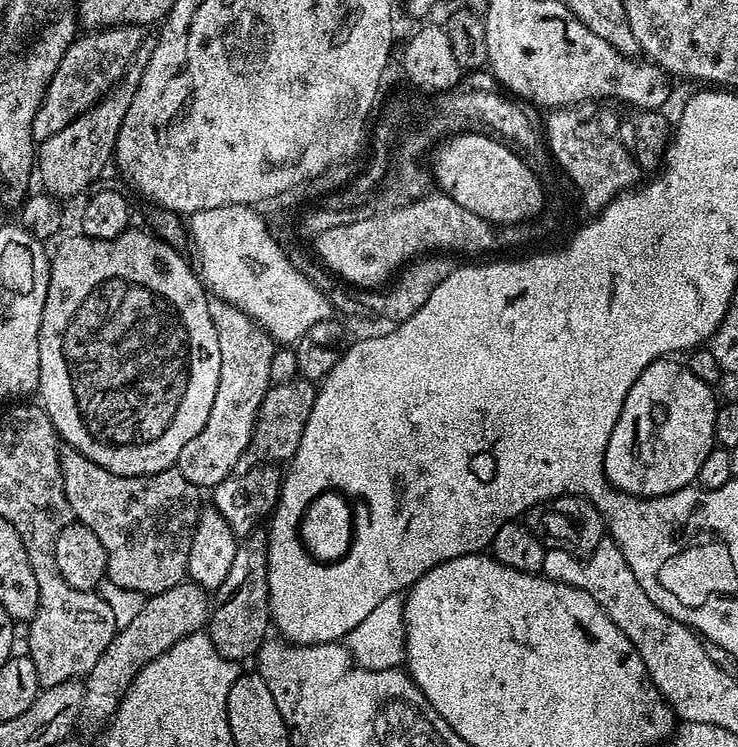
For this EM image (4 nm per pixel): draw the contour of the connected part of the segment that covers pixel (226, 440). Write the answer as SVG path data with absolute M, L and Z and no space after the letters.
M212 298L209 299L208 309L214 330L218 330L218 350L222 354L218 391L214 393L214 406L210 406L210 418L206 418L206 426L198 430L198 438L190 438L190 442L182 446L182 454L178 454L175 463L182 478L201 490L215 488L236 472L238 458L242 458L252 431L256 428L262 398L266 398L272 384L270 362L278 347L277 341L269 336L267 330L240 308Z

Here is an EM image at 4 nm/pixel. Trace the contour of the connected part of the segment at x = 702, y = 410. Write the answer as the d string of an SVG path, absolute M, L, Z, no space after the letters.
M679 359L655 360L630 386L622 414L614 422L604 455L604 473L613 488L631 496L665 496L695 481L706 454L716 444L714 418L718 396L713 385L694 378Z

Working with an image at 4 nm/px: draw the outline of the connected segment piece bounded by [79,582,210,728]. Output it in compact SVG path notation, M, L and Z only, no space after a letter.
M181 582L170 590L149 595L142 610L138 610L138 614L117 631L110 646L102 650L102 658L94 662L94 670L83 677L84 701L79 723L88 728L107 725L135 676L184 636L201 631L207 625L209 615L209 593L193 582Z

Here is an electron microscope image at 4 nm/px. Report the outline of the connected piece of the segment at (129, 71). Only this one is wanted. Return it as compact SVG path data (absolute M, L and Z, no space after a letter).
M141 39L130 66L124 71L124 77L115 84L112 91L102 97L90 110L74 118L70 126L62 126L62 130L58 130L54 138L39 141L38 180L44 183L43 191L47 195L65 198L64 196L76 196L79 192L87 193L93 187L91 184L103 174L104 167L113 163L116 139L126 118L126 110L130 110L134 94L138 94L142 74L150 62L150 54L154 54L155 45L155 39Z

